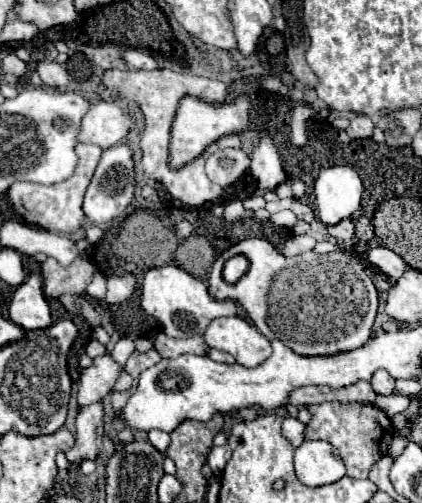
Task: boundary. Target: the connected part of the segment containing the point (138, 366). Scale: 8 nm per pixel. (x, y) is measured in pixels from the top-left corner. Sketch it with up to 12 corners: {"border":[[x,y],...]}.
{"border":[[152,349],[134,351],[124,369],[132,375],[134,385],[138,375],[162,357]]}

